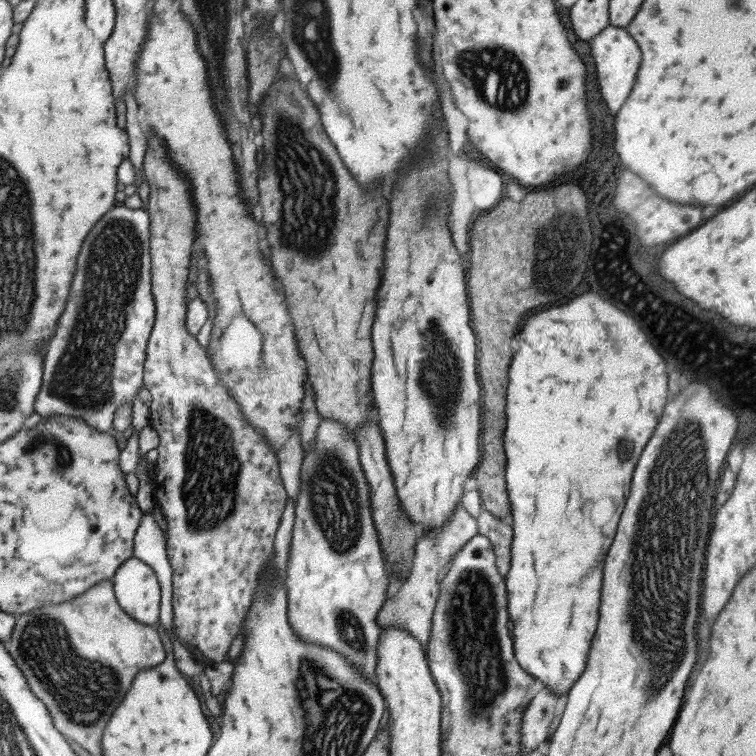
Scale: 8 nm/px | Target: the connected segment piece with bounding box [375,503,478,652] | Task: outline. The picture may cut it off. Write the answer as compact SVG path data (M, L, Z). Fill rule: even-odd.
M460 503L456 505L454 514L447 520L445 526L435 528L433 531L422 532L422 536L416 541L414 547L411 570L409 570L407 578L403 581L397 593L388 598L380 607L375 623L380 628L395 626L399 630L407 630L419 642L419 646L423 646L423 652L426 652L427 638L431 634L431 620L435 609L435 600L438 596L438 580L441 577L441 570L477 534L476 520L462 508Z

